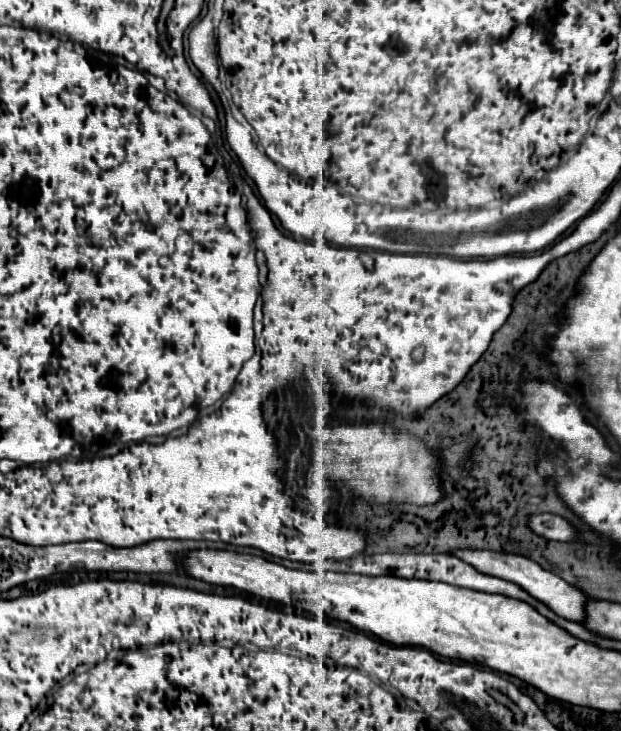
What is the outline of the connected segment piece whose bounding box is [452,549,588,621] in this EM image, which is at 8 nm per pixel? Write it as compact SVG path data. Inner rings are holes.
M456 549L452 551L452 555L456 555L458 559L466 561L468 565L472 565L474 569L478 569L480 573L488 573L490 577L498 577L510 583L516 583L518 587L522 587L526 593L530 593L532 597L536 597L538 601L542 601L544 605L548 605L554 613L558 613L564 619L570 621L582 621L582 609L586 605L586 595L582 591L578 591L576 587L568 585L564 579L560 579L558 575L542 569L536 561L524 557L524 555L516 555L516 553L500 553L500 551L490 551L490 549Z

